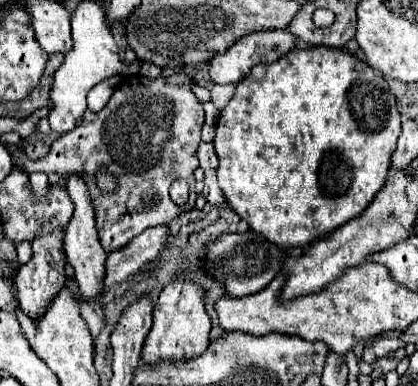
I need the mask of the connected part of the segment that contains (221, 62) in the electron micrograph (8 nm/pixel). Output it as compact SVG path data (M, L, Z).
M261 31L243 37L225 53L219 53L209 63L213 83L239 83L257 63L273 63L295 47L295 37L285 31Z

